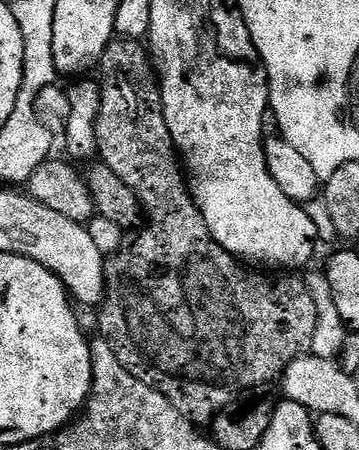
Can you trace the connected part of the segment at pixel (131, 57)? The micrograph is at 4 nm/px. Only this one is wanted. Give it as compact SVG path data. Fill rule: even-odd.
M112 40L99 58L98 70L99 119L95 125L97 154L102 165L108 166L139 197L139 203L143 205L143 212L147 221L146 225L132 237L136 237L132 242L130 239L120 249L119 253L112 254L106 259L107 291L104 292L102 303L97 310L97 313L99 313L98 333L107 341L109 348L113 348L113 356L117 356L117 360L121 360L123 367L133 376L137 376L137 380L141 380L141 384L149 384L149 388L161 392L161 396L165 396L165 400L169 400L169 404L173 404L173 408L177 408L177 412L181 412L183 418L186 418L192 424L210 423L216 414L226 411L236 396L246 395L254 390L256 386L274 383L274 378L276 381L283 375L289 368L289 364L293 364L293 360L304 357L310 351L313 344L313 332L317 332L317 304L313 300L313 292L309 292L307 283L302 277L279 276L283 278L270 278L267 275L270 273L267 272L254 274L251 271L254 269L248 268L234 254L229 253L225 248L221 248L221 244L217 244L217 240L213 240L197 204L191 198L191 192L187 188L185 171L173 144L173 136L165 124L163 91L159 88L157 71L153 65L148 47L139 40Z

